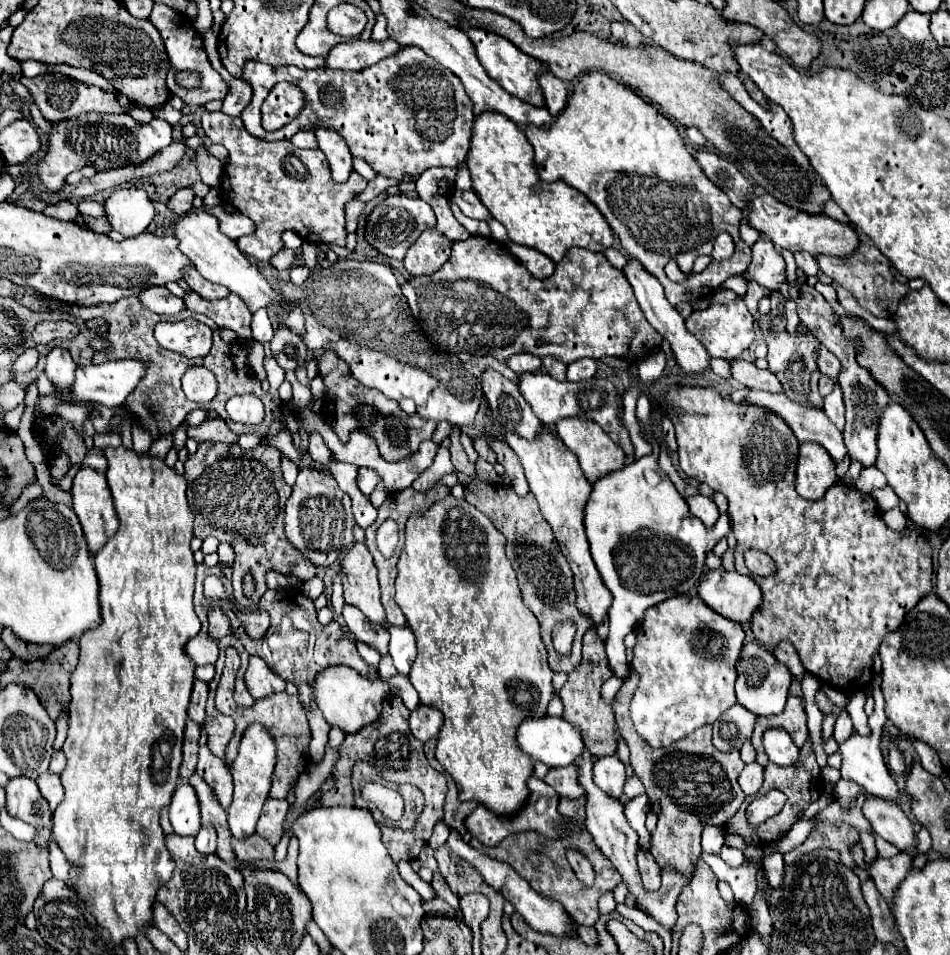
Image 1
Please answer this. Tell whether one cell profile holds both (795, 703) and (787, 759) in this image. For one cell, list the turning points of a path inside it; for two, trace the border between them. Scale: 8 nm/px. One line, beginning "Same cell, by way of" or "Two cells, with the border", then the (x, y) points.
Two cells, with the border (770, 762), (768, 755), (764, 752), (764, 748), (761, 747), (762, 734), (770, 728), (783, 728), (799, 749)

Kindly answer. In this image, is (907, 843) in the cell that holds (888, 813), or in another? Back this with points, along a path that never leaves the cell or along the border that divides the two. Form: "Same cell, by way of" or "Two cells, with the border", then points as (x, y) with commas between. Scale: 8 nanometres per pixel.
Same cell, by way of (902, 822)

